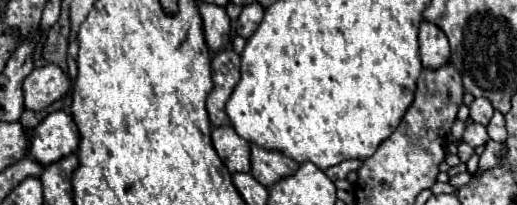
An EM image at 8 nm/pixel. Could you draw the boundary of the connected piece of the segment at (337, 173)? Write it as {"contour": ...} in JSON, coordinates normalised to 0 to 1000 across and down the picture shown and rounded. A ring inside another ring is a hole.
{"contour":[[[662,785],[658,805],[634,815],[627,844],[631,844],[642,883],[650,883],[650,873],[665,873],[677,834],[689,834],[696,805],[700,805],[700,785]]]}

